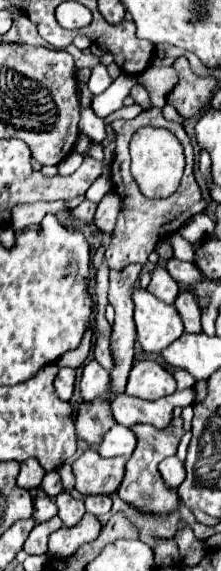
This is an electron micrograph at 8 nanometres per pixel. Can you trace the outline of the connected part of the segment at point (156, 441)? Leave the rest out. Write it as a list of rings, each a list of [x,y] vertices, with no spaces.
[[[187,406],[187,408],[183,408],[179,418],[171,420],[171,426],[167,426],[167,430],[155,430],[155,426],[147,426],[147,424],[131,426],[131,430],[137,436],[137,448],[135,448],[133,456],[127,460],[125,478],[117,490],[119,498],[123,498],[125,502],[131,502],[133,506],[137,506],[139,510],[145,510],[145,512],[165,514],[165,512],[177,510],[177,502],[179,502],[177,490],[165,486],[165,482],[157,470],[157,464],[163,458],[173,456],[177,452],[177,446],[179,446],[183,434],[187,434],[191,430],[191,418],[193,418],[193,410],[191,410],[191,406]]]

